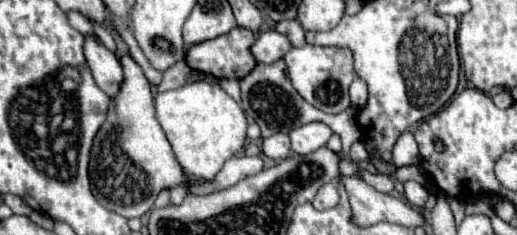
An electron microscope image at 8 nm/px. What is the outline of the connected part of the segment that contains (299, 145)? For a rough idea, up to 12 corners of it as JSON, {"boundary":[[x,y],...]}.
{"boundary":[[322,122],[290,132],[296,154],[326,146],[334,132]]}

